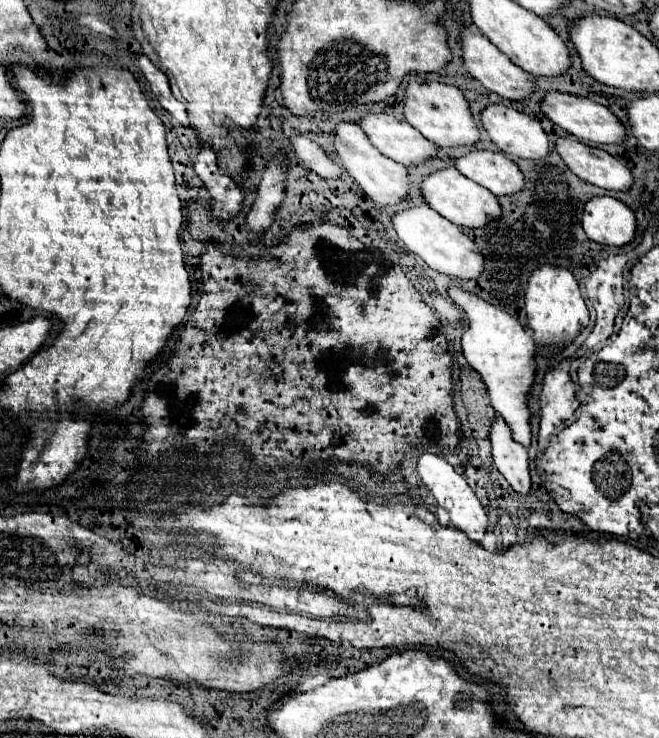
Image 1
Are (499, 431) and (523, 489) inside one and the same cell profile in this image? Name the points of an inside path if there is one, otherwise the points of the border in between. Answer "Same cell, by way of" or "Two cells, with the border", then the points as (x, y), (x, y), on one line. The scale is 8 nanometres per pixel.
Same cell, by way of (525, 485)

